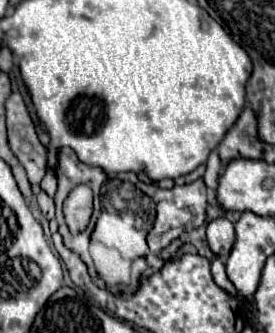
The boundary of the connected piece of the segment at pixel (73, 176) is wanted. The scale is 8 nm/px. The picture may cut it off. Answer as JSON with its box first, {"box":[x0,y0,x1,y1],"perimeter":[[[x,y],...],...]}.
{"box":[55,149,107,227],"perimeter":[[[61,149],[55,173],[57,173],[57,179],[59,179],[59,189],[55,193],[57,223],[59,223],[59,227],[67,227],[65,221],[63,221],[61,203],[69,195],[69,191],[75,185],[79,185],[79,183],[87,183],[93,191],[99,191],[99,187],[103,185],[103,181],[107,179],[107,175],[101,169],[95,169],[95,167],[89,167],[89,165],[81,163],[71,149]]]}

